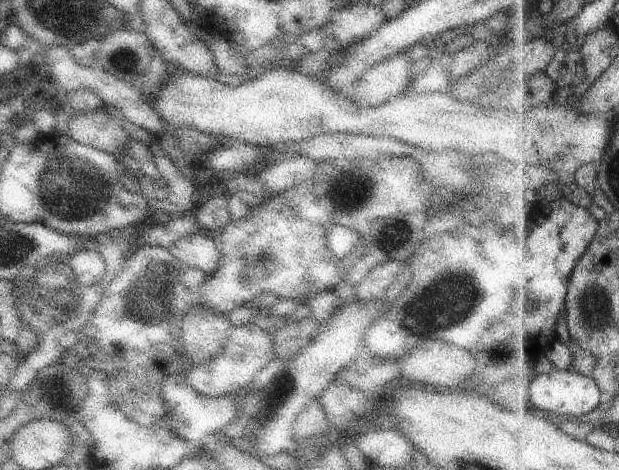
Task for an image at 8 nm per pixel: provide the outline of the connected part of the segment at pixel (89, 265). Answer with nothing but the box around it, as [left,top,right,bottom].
[66,249,107,287]

